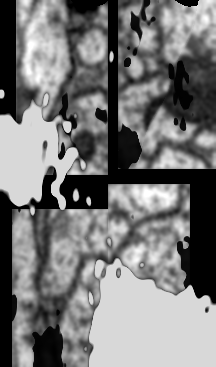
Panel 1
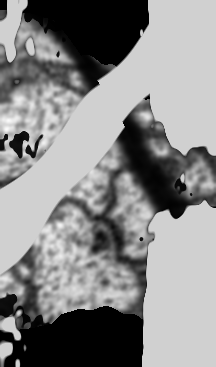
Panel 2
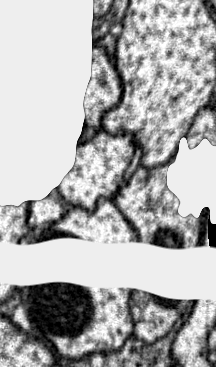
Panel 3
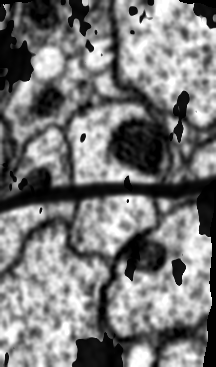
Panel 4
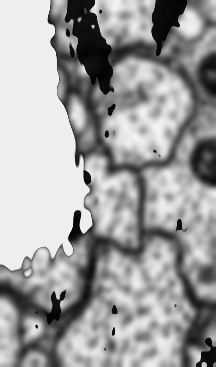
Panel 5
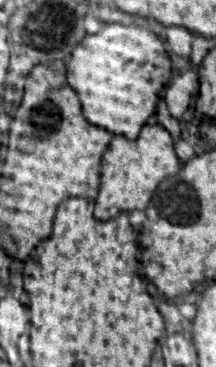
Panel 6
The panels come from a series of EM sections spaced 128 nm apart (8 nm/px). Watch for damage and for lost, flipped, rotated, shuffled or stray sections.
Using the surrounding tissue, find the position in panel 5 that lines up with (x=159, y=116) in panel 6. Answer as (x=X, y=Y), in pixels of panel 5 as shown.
(x=97, y=146)

